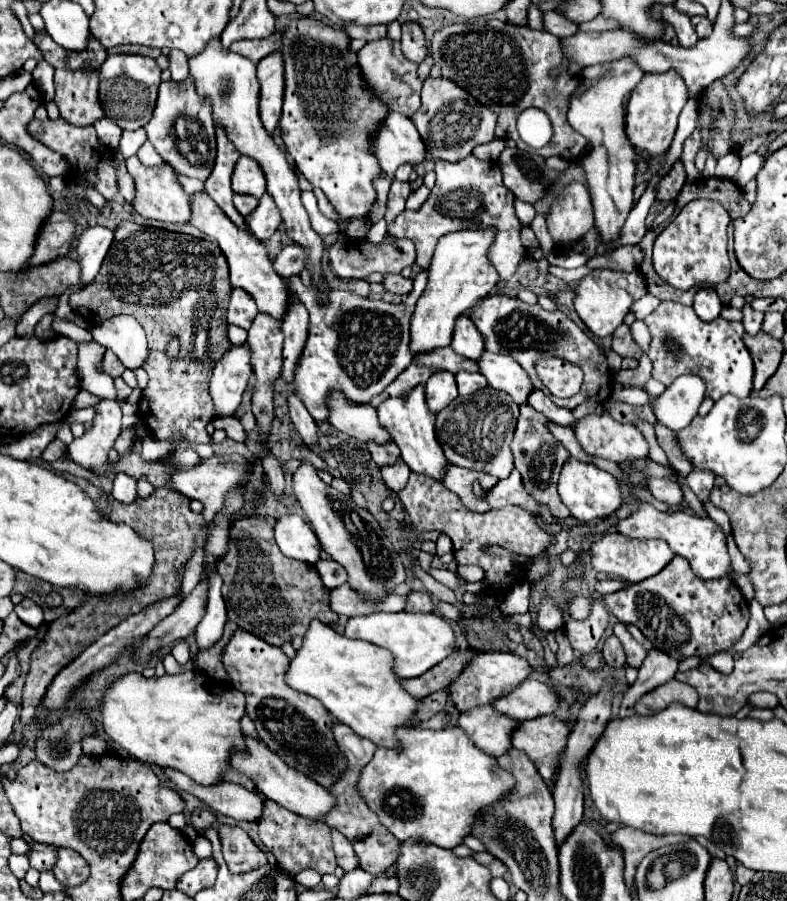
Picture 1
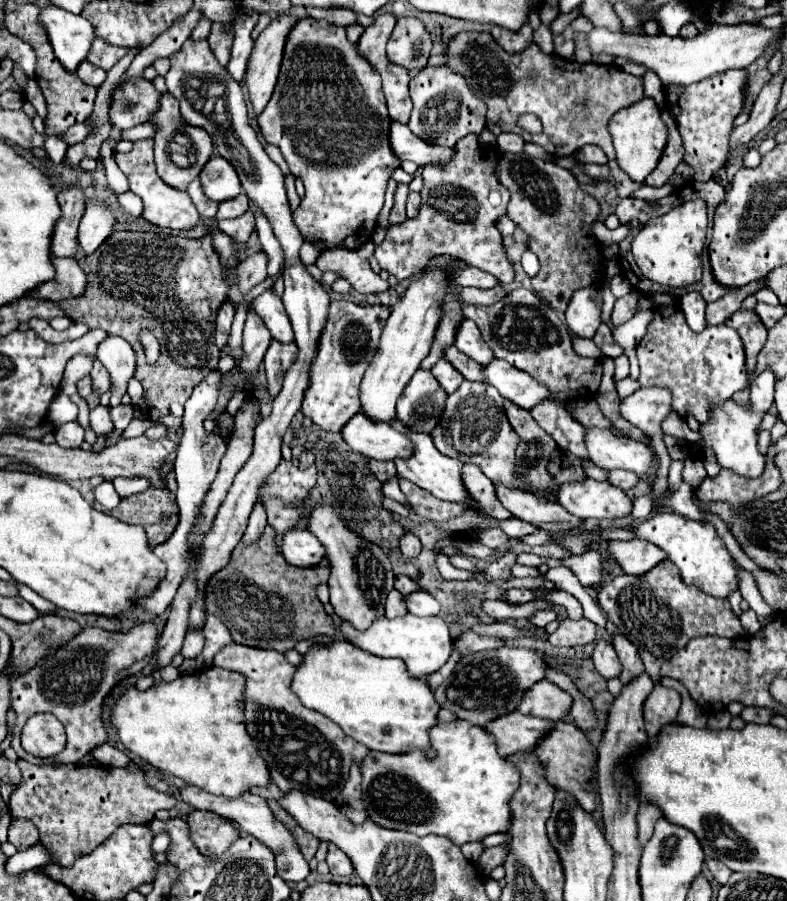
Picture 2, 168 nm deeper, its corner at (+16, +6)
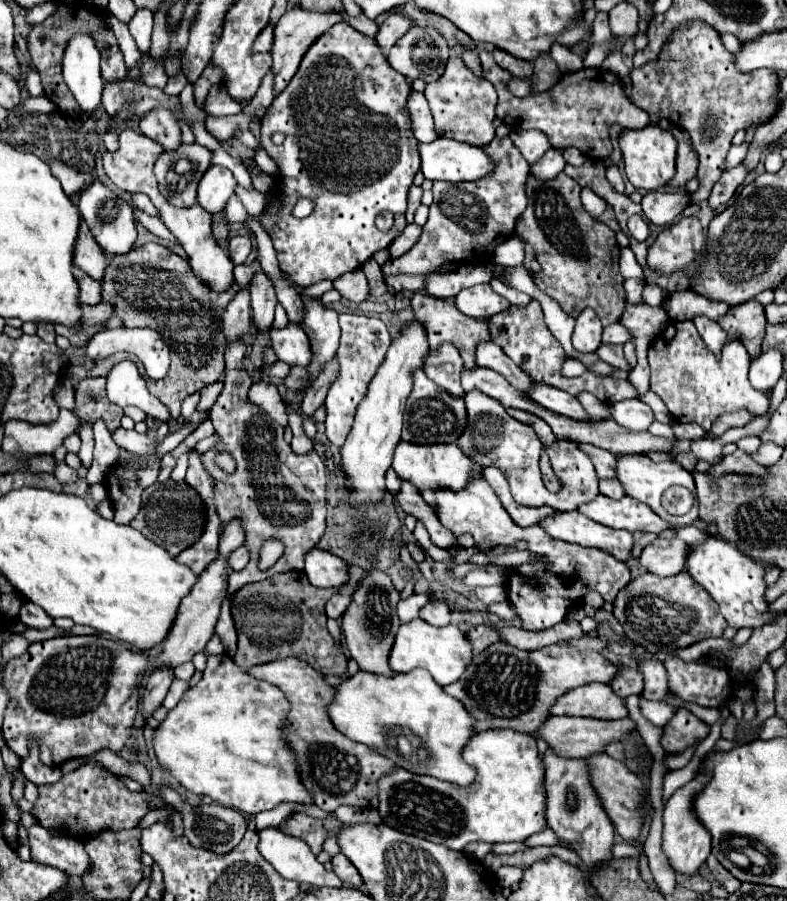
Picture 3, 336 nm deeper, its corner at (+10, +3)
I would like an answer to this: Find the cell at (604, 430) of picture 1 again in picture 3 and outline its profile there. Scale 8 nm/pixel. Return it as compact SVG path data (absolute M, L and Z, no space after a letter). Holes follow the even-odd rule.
M636 453L636 455L616 455L616 475L618 479L622 481L622 485L626 487L626 495L646 503L658 517L662 517L664 521L668 521L670 525L674 527L684 527L684 525L692 525L696 519L698 519L698 503L694 503L694 507L682 515L682 517L676 517L676 515L670 515L664 511L664 507L660 505L660 497L664 493L664 489L672 487L672 485L682 485L686 489L690 489L692 493L696 493L696 487L694 487L694 479L692 479L692 473L686 471L684 467L680 467L676 461L664 461L664 463L654 463L648 455L642 455L642 453Z

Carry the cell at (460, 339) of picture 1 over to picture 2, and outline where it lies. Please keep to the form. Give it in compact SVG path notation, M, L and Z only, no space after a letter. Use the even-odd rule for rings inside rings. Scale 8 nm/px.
M464 320L456 332L456 342L454 346L464 352L466 356L470 356L472 360L476 360L478 364L488 364L488 360L494 358L494 352L488 348L488 344L484 342L484 338L480 336L478 326L472 320Z

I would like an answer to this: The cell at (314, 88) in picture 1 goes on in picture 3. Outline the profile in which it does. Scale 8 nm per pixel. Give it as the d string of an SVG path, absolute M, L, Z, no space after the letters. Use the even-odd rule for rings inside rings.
M340 21L310 45L288 87L266 109L260 143L280 167L282 211L272 219L264 215L258 215L258 219L266 225L278 263L292 283L308 287L322 279L334 281L338 275L358 269L402 233L406 225L406 191L420 169L418 149L414 147L416 139L410 131L410 115L406 115L408 93L410 85L406 77L390 67L378 51L376 41L352 29L346 21ZM274 133L286 135L282 145L272 143L270 137ZM302 197L314 203L314 211L306 219L296 219L292 217L292 209ZM382 211L394 215L394 225L388 231L380 231L374 223Z

